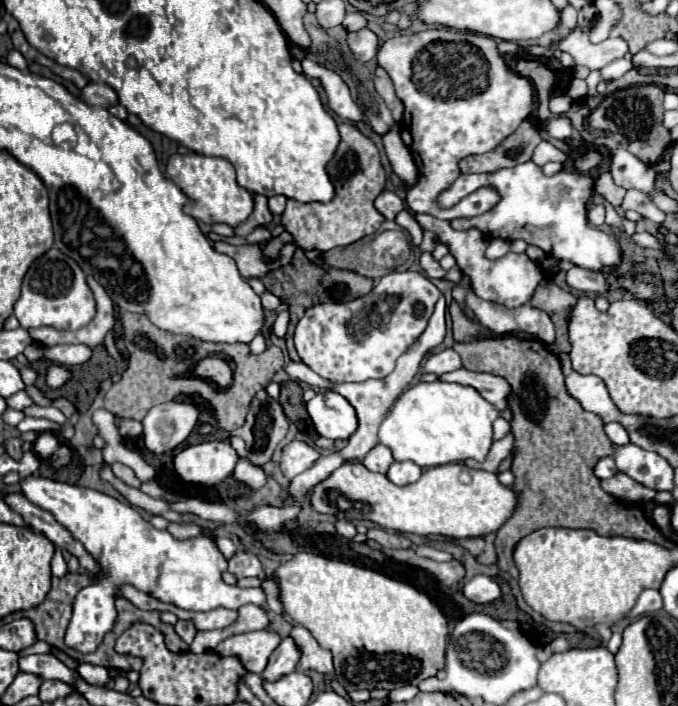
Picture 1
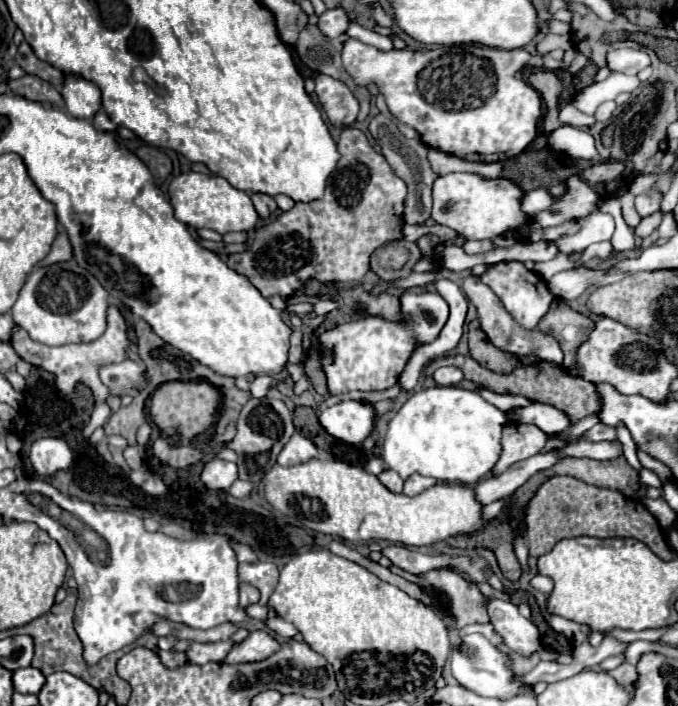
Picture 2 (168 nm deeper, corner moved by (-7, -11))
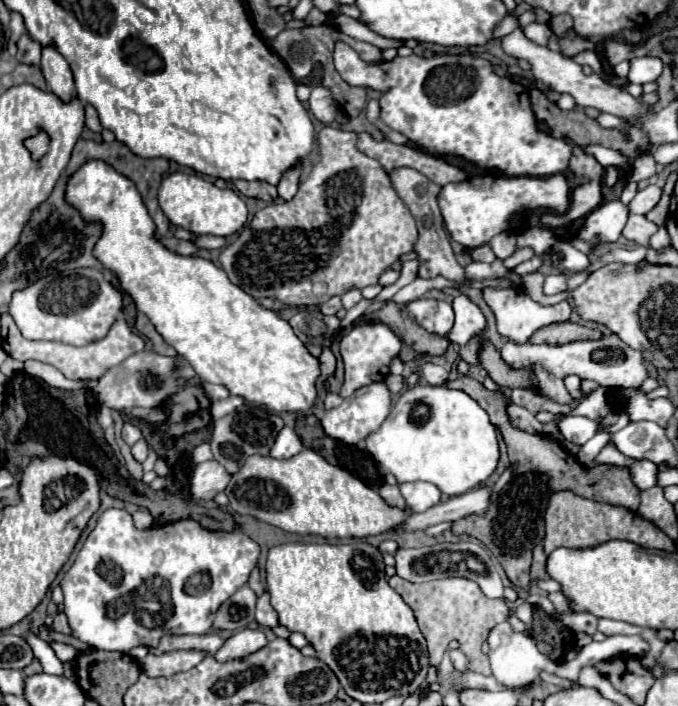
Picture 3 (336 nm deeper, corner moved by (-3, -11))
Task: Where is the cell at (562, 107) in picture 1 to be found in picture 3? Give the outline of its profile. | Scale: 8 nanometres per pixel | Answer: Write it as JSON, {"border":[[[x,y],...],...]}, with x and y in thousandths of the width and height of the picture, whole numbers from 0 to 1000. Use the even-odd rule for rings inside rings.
{"border":[[[886,160],[878,171],[892,183],[919,183],[922,180],[922,174],[916,169],[910,169],[907,163],[898,163],[898,160]]]}

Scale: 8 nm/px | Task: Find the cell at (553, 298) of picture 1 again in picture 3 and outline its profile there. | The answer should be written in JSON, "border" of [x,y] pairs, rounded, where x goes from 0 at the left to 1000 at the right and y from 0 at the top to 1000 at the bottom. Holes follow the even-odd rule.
{"border":[[[836,455],[836,458],[819,458],[810,463],[801,463],[780,483],[783,486],[807,486],[807,489],[830,489],[830,486],[857,483],[857,480],[878,480],[878,477],[883,477],[883,472],[878,472],[875,466],[866,466],[866,463]]]}

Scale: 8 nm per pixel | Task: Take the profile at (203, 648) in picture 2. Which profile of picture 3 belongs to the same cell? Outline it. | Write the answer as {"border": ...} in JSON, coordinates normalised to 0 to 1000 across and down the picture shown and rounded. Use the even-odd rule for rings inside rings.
{"border":[[[252,922],[235,931],[217,928],[205,933],[205,945],[220,959],[249,959],[267,950],[279,950],[282,945],[296,939],[299,931],[302,925],[294,925],[294,922]]]}

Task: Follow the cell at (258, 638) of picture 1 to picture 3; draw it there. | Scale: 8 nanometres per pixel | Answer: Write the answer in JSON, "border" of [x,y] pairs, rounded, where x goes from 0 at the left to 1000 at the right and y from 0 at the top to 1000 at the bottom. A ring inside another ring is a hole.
{"border":[[[358,891],[358,894],[350,894],[347,899],[341,899],[329,911],[329,916],[317,925],[317,933],[323,939],[341,936],[341,933],[355,933],[355,931],[364,931],[364,928],[382,922],[391,914],[394,914],[394,902],[385,891]]]}

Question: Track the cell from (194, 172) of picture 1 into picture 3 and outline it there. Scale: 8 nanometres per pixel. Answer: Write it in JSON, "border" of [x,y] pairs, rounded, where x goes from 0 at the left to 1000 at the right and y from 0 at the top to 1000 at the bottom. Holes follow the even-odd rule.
{"border":[[[252,245],[246,248],[232,271],[235,293],[243,307],[288,333],[323,333],[338,336],[350,330],[364,313],[364,293],[358,282],[344,268],[323,268],[320,262],[276,245]]]}

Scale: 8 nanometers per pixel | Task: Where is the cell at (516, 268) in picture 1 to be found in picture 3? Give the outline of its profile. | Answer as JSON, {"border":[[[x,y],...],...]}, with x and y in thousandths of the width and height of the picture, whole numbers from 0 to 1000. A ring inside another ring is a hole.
{"border":[[[751,407],[751,409],[715,409],[712,421],[718,426],[718,432],[724,435],[724,441],[730,443],[730,455],[733,455],[733,469],[736,475],[760,483],[760,486],[777,486],[780,477],[798,466],[807,463],[813,458],[830,458],[839,455],[842,446],[842,432],[836,426],[827,426],[824,432],[816,435],[801,435],[795,429],[789,429],[786,424],[780,424],[765,407]]]}

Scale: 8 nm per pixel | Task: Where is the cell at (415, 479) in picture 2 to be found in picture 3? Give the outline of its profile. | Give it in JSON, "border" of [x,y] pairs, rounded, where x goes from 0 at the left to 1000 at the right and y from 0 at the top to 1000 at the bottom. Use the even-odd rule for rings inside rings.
{"border":[[[630,681],[588,684],[588,695],[609,727],[624,727],[650,710],[650,695]]]}

